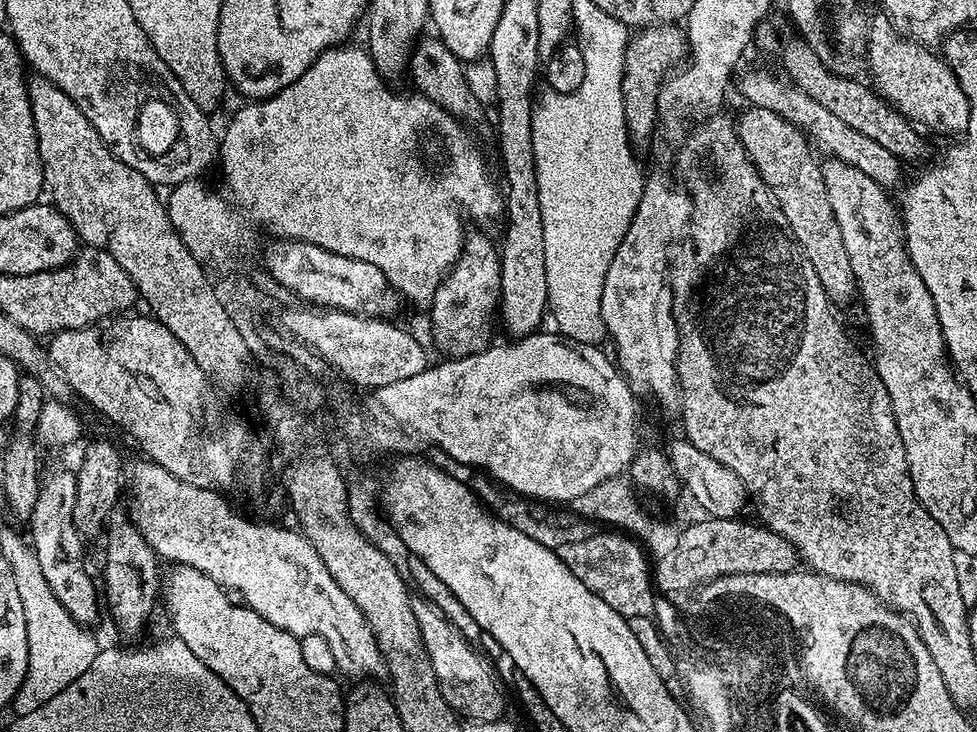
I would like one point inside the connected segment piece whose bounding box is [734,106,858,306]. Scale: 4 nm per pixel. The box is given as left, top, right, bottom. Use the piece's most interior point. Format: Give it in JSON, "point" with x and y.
{"point":[780,152]}

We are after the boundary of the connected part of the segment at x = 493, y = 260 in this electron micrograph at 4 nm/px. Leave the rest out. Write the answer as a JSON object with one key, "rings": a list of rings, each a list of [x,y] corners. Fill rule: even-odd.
{"rings":[[[469,231],[460,247],[460,256],[453,262],[438,290],[434,290],[430,311],[436,332],[480,332],[494,316],[500,299],[500,254],[480,232]]]}

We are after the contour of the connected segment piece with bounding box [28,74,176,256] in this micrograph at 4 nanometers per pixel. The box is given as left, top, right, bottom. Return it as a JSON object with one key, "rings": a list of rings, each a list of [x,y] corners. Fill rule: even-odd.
{"rings":[[[36,74],[28,80],[30,110],[34,114],[36,140],[40,144],[40,167],[47,191],[52,191],[51,203],[72,223],[77,237],[93,249],[109,252],[112,256],[172,256],[172,236],[176,232],[168,217],[165,201],[156,197],[157,189],[137,170],[126,166],[102,142],[98,130],[90,126],[86,114],[56,84]],[[96,220],[104,227],[95,228]]]}

